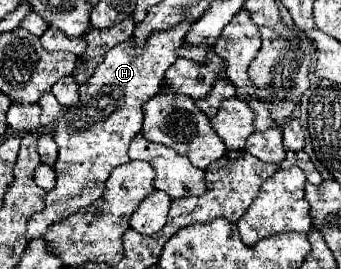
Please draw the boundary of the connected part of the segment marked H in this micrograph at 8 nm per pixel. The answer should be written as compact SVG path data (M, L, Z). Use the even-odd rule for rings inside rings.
M182 22L178 26L172 26L170 30L150 34L150 38L146 38L146 46L134 46L132 40L126 40L110 48L104 56L104 62L96 66L90 80L80 86L78 106L64 108L60 120L56 122L56 186L46 192L44 210L30 216L26 228L28 242L34 238L42 238L48 226L96 202L106 190L110 172L130 160L128 144L142 130L142 104L160 92L164 72L176 60L174 52L178 46L182 46L182 40L188 34L190 26L190 22Z

